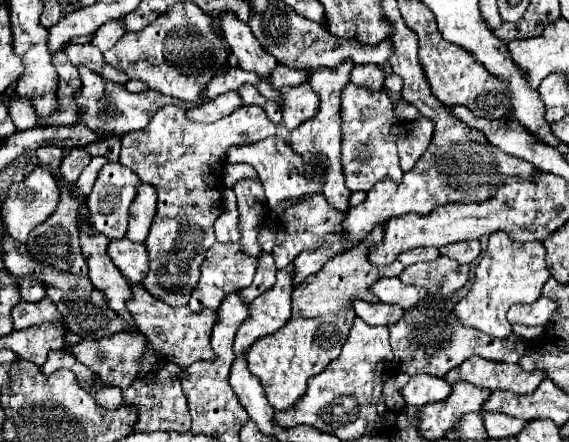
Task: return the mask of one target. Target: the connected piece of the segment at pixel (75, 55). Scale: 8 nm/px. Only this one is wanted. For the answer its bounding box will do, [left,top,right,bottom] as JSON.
[64,44,104,72]

